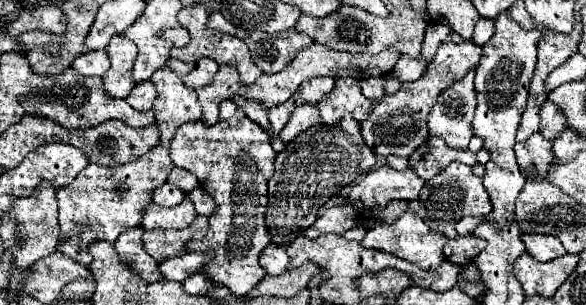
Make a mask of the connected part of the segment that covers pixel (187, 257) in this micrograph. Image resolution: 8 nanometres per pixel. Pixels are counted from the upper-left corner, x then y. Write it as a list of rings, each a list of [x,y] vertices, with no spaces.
[[[185,252],[173,258],[167,258],[159,264],[159,272],[165,280],[183,282],[187,276],[197,274],[213,256],[209,252]]]

